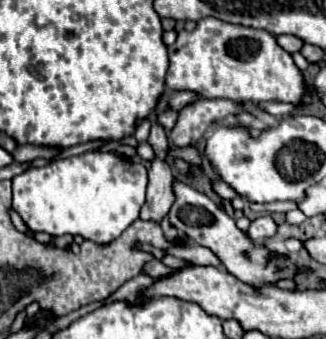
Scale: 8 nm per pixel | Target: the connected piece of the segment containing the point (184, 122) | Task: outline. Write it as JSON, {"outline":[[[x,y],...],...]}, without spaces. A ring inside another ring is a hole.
{"outline":[[[198,100],[178,112],[178,122],[170,130],[170,142],[188,146],[198,140],[214,120],[226,120],[240,112],[238,102],[232,100]]]}

